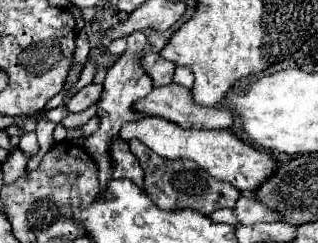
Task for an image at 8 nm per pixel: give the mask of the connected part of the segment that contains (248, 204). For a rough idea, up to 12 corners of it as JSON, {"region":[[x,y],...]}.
{"region":[[240,196],[234,214],[240,224],[284,218],[254,196]]}

